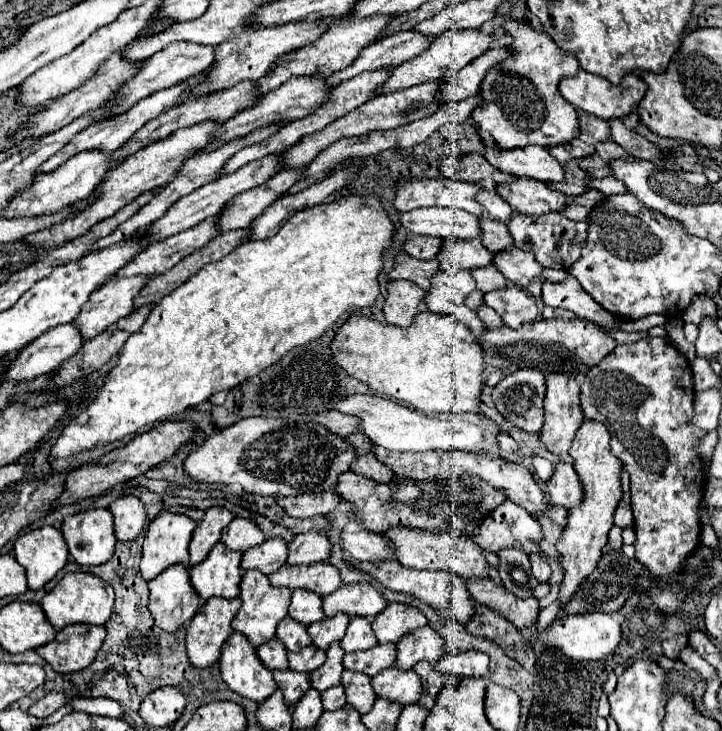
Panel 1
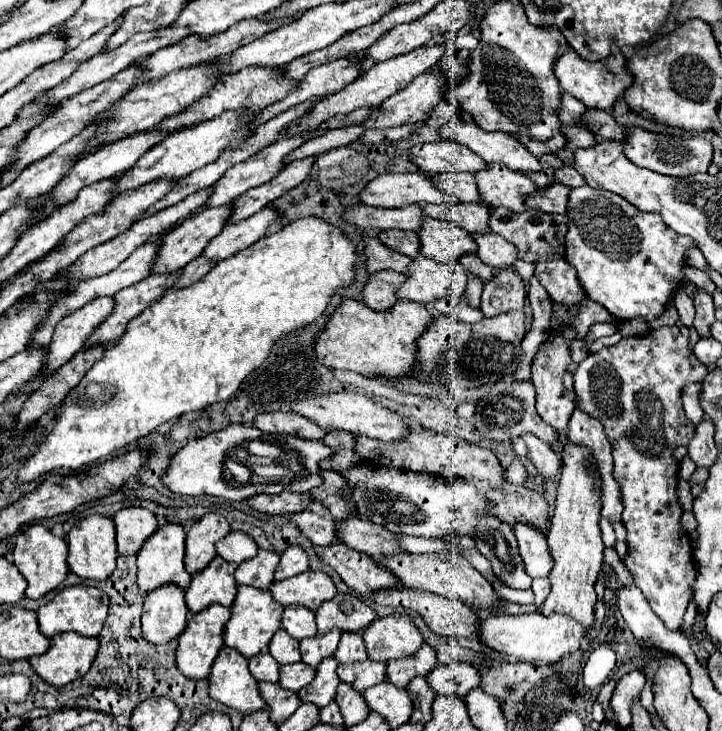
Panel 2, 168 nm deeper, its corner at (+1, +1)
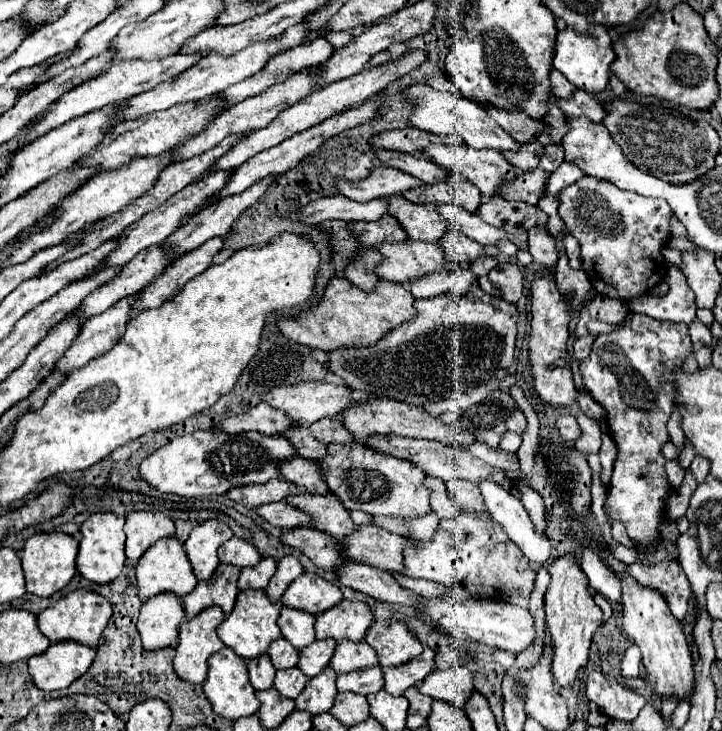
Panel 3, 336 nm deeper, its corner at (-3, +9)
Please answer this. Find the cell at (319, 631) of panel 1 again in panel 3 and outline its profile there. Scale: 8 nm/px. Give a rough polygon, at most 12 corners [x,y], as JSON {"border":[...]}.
{"border":[[315,639],[297,667],[307,677],[329,665],[337,641]]}

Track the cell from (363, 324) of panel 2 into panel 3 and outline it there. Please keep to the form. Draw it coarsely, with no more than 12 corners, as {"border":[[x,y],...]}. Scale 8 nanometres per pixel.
{"border":[[333,277],[317,307],[279,319],[287,339],[327,353],[375,345],[415,319],[415,297]]}

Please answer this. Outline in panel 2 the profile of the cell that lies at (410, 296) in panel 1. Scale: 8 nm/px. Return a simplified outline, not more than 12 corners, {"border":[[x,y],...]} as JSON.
{"border":[[397,271],[371,273],[363,301],[387,311],[397,301],[395,289],[405,281]]}

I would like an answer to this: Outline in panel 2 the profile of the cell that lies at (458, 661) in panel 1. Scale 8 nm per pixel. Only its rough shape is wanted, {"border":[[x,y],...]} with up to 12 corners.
{"border":[[469,663],[437,665],[427,685],[437,695],[465,699],[479,687]]}

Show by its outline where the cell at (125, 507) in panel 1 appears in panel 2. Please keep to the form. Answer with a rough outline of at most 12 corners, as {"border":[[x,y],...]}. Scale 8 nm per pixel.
{"border":[[141,507],[121,509],[119,555],[135,555],[159,527]]}

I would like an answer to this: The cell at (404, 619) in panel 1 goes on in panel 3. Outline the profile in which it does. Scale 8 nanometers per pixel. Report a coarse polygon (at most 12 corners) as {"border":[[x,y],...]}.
{"border":[[381,619],[365,641],[383,667],[411,661],[423,643],[403,621]]}

